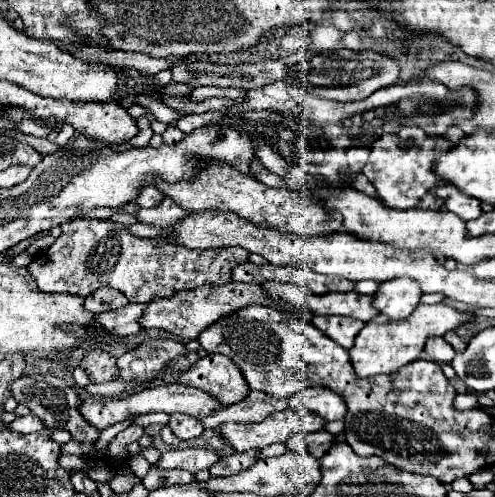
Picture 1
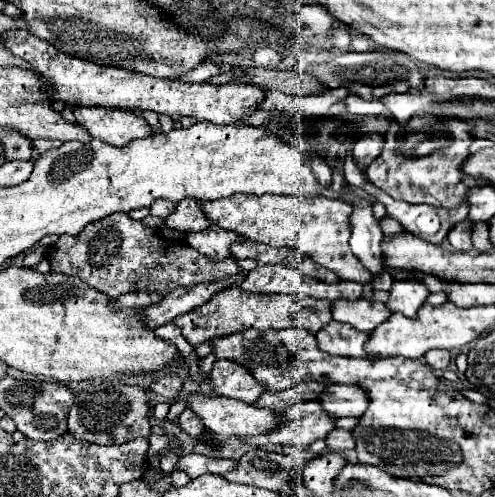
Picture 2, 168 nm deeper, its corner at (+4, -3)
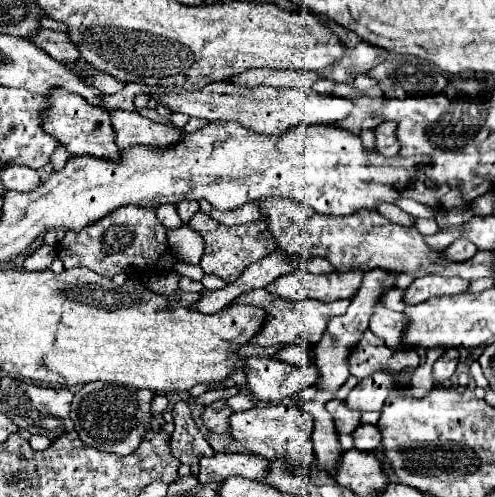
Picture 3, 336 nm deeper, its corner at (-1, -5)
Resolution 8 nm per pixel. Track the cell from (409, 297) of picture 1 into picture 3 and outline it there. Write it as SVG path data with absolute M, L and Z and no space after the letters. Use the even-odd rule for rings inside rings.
M423 276L413 280L413 284L407 288L405 292L405 304L413 306L413 304L421 304L433 296L441 296L441 294L461 294L465 290L469 290L467 280L461 280L459 276L455 278L445 278L445 276Z

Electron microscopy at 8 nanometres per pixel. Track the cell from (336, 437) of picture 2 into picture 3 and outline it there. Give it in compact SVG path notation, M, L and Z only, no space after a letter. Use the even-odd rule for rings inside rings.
M361 424L353 432L353 438L355 438L355 448L371 452L381 446L381 428L377 428L375 424Z

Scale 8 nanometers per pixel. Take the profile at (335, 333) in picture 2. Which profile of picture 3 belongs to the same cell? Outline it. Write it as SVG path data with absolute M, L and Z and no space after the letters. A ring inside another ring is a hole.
M369 330L365 332L363 340L353 348L349 356L349 370L357 380L363 380L371 376L377 370L405 370L405 368L417 368L419 366L419 354L417 350L405 350L405 352L393 352L385 346L385 342L377 336L373 336Z

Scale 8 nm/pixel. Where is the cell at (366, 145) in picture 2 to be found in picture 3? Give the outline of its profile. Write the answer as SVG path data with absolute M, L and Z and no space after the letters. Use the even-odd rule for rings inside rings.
M385 120L379 128L377 128L377 152L383 156L395 156L401 148L399 140L397 140L397 120Z

